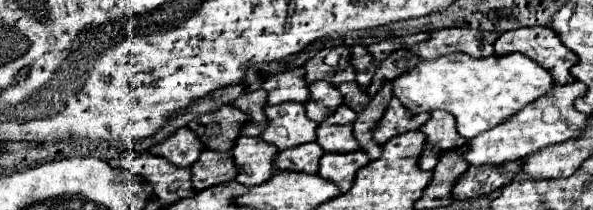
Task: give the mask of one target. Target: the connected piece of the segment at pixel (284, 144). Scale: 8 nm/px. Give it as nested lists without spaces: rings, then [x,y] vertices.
[[[284,102],[266,106],[264,114],[268,114],[268,124],[260,138],[268,144],[274,144],[278,150],[316,140],[318,122],[312,122],[304,116],[304,104]]]

